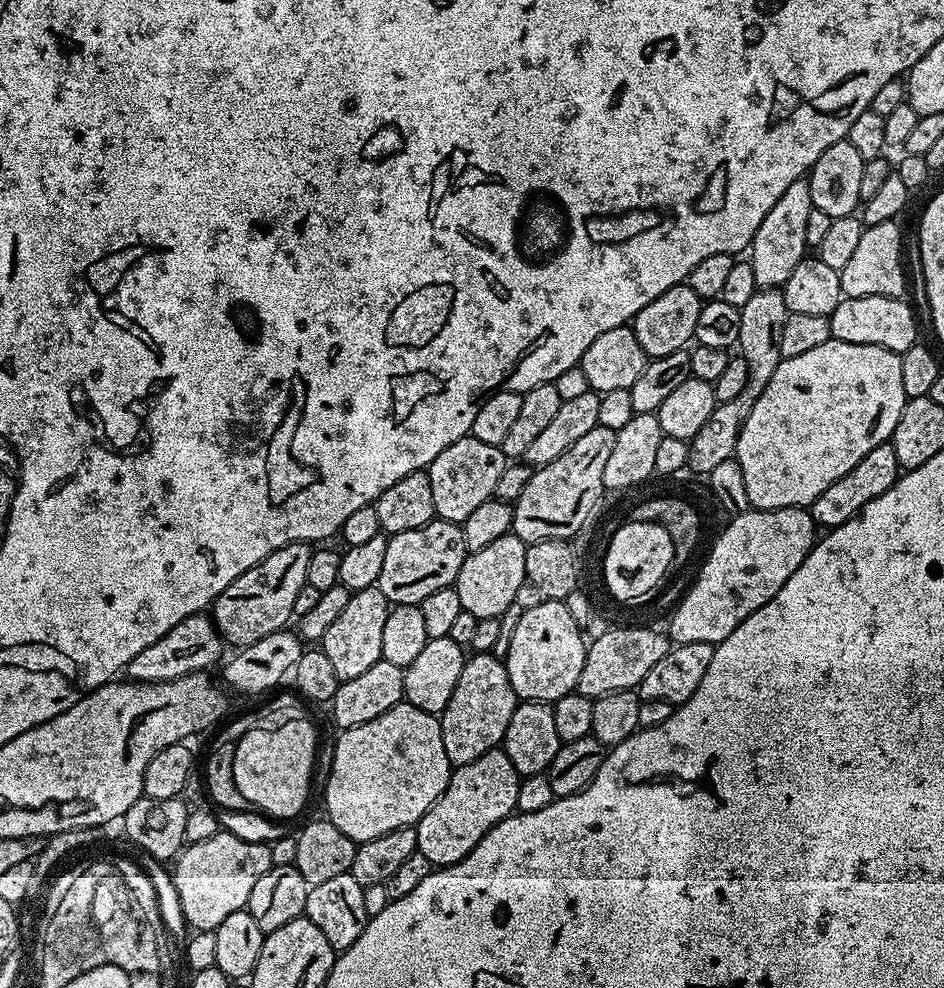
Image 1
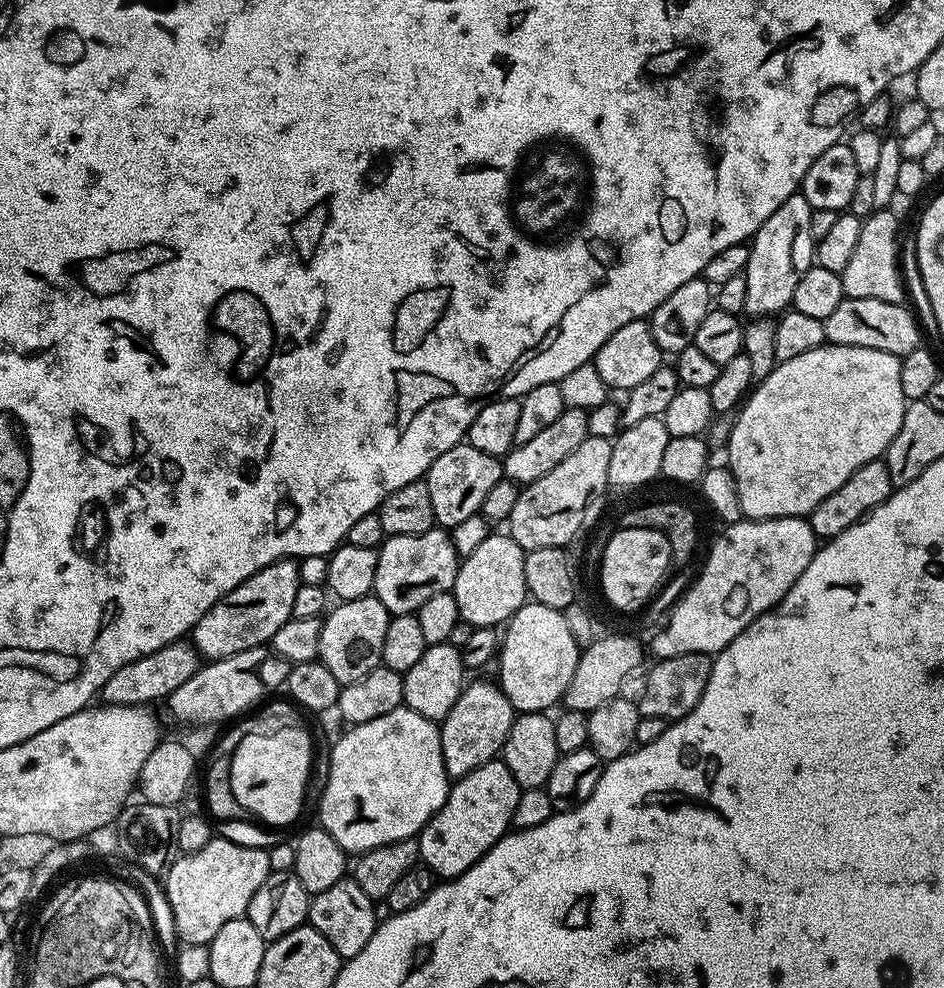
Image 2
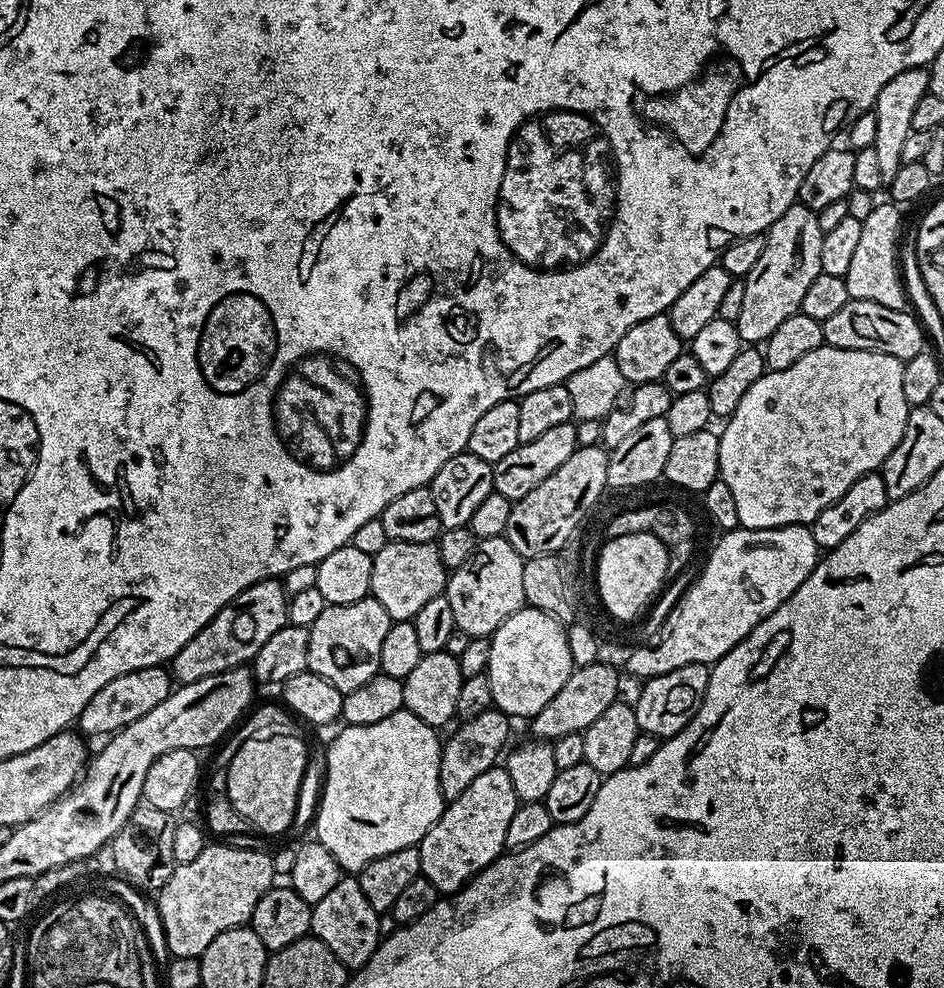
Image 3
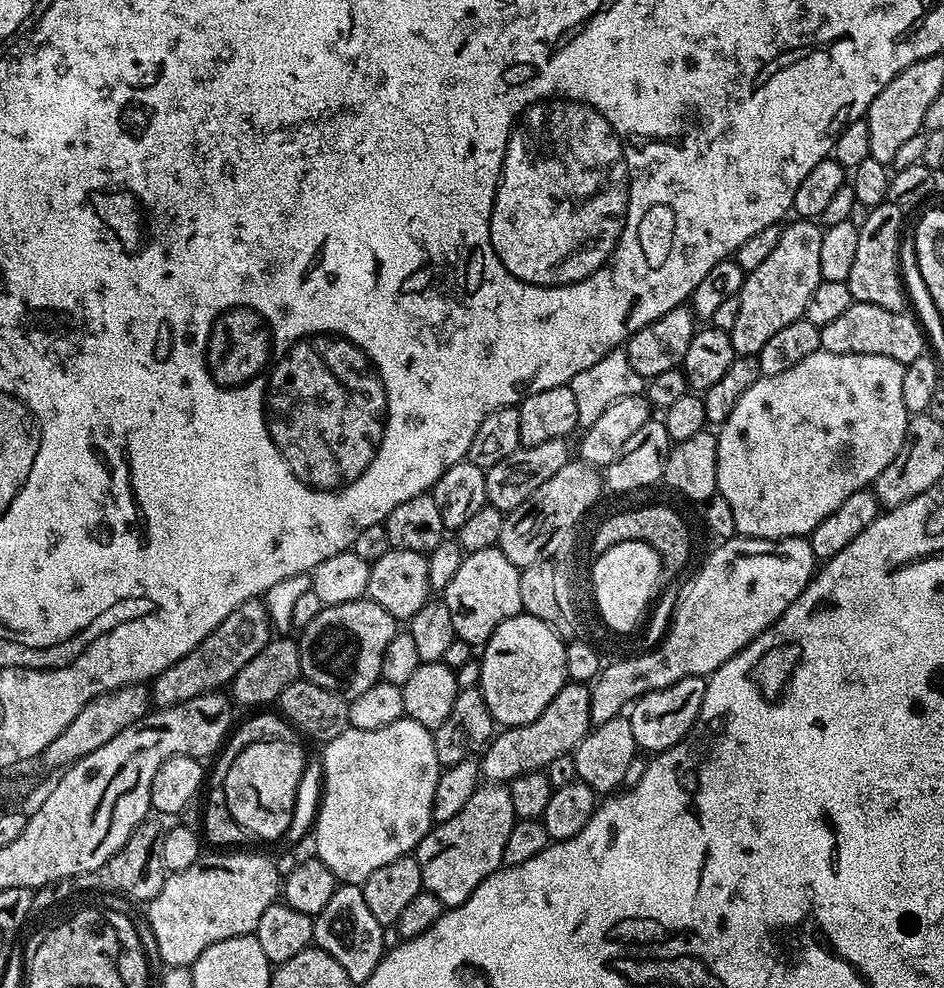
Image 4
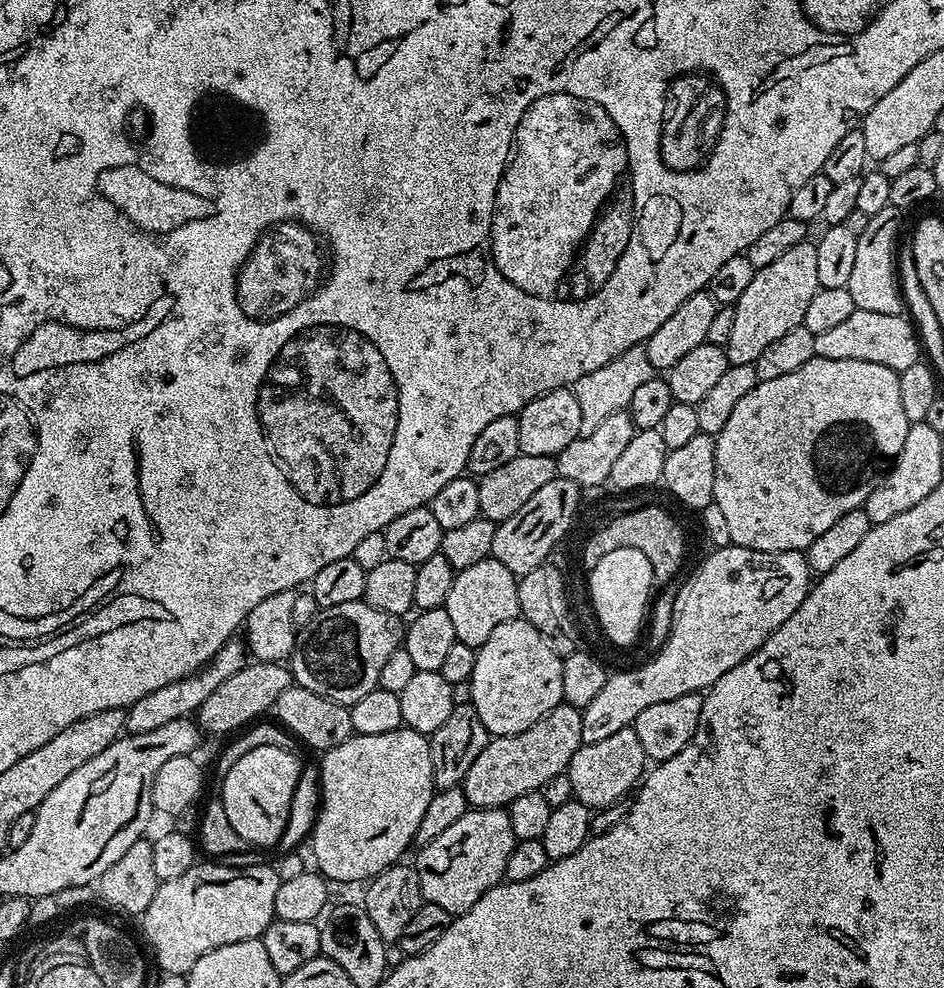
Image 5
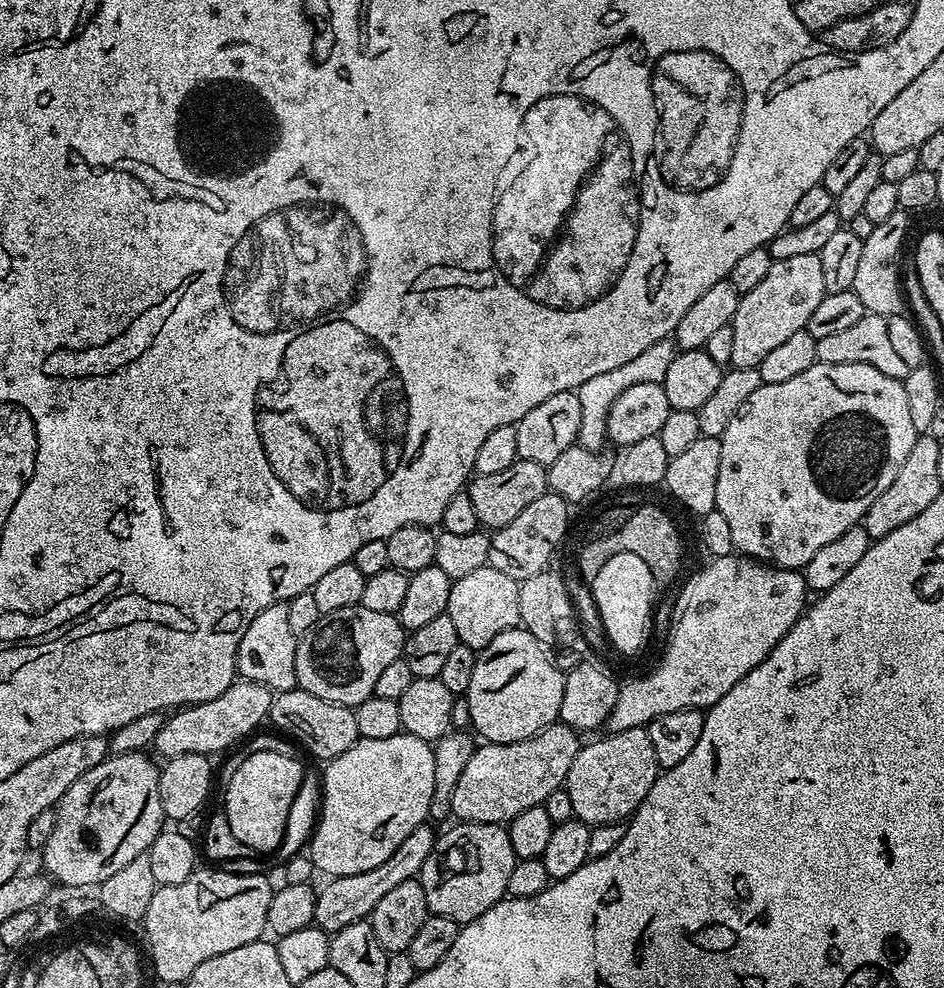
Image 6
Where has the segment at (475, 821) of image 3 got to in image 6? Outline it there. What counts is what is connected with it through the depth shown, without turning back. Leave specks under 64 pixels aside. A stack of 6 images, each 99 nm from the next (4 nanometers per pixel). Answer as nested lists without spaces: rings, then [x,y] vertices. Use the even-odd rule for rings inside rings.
[[[456,822],[453,825],[449,832],[441,831],[437,835],[430,858],[422,862],[418,879],[422,894],[426,894],[429,913],[445,916],[457,926],[463,926],[505,899],[506,882],[510,882],[510,870],[514,870],[517,859],[504,824]]]

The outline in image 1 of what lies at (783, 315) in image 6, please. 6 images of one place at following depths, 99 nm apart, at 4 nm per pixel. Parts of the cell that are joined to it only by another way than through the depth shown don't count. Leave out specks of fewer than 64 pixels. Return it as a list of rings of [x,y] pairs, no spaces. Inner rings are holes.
[[[804,178],[790,182],[790,187],[782,193],[782,198],[778,198],[778,202],[770,206],[770,214],[762,218],[762,226],[758,226],[750,245],[750,263],[754,270],[757,289],[783,289],[786,278],[790,278],[794,266],[798,266],[798,262],[806,258],[809,251],[806,242],[806,222],[810,218],[812,208],[810,186]]]

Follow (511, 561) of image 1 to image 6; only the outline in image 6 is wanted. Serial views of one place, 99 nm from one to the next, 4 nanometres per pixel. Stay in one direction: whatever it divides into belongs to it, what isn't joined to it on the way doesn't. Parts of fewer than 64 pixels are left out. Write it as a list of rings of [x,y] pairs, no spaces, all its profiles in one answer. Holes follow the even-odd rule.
[[[491,566],[473,570],[466,574],[466,578],[453,580],[446,615],[450,622],[454,622],[460,643],[479,650],[486,647],[498,634],[517,627],[520,624],[519,589],[519,583],[510,578],[510,574],[502,574],[502,570]]]

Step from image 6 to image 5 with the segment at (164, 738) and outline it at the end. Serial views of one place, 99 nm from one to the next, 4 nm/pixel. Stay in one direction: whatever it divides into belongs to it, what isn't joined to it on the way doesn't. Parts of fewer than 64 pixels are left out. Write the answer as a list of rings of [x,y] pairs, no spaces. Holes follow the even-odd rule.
[[[249,662],[242,670],[238,670],[238,674],[226,678],[226,682],[222,682],[222,686],[218,686],[218,690],[214,690],[214,694],[210,694],[206,702],[202,702],[198,713],[199,727],[205,733],[232,731],[235,733],[259,721],[263,717],[260,715],[275,705],[278,694],[291,688],[293,683],[291,671],[283,663]]]

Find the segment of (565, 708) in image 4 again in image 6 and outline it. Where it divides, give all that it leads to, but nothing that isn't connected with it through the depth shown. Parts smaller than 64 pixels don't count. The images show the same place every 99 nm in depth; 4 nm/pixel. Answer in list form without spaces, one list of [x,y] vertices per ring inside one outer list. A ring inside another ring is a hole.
[[[559,722],[547,724],[522,742],[481,743],[458,776],[450,810],[457,821],[465,824],[504,824],[513,820],[522,810],[543,804],[554,790],[565,787],[568,771],[581,747],[576,729]]]

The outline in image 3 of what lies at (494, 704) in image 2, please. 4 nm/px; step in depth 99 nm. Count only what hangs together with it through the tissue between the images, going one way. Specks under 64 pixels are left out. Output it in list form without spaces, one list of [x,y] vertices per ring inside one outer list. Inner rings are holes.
[[[491,706],[476,716],[467,717],[463,723],[464,725],[449,740],[443,741],[440,749],[438,782],[445,801],[458,798],[458,794],[462,794],[462,790],[466,790],[466,786],[470,786],[470,782],[478,778],[478,774],[486,774],[486,770],[497,767],[505,751],[504,743],[508,740],[509,717],[495,707]]]

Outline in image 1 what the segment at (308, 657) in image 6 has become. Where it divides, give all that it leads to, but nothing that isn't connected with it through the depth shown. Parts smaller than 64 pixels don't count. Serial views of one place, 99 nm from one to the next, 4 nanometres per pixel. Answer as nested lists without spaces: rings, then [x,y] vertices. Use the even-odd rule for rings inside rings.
[[[378,586],[364,588],[349,595],[346,610],[338,614],[337,620],[330,626],[330,630],[326,630],[322,641],[322,650],[326,658],[330,658],[330,663],[334,665],[334,674],[338,674],[340,681],[358,678],[358,674],[370,670],[370,666],[380,660],[382,629],[389,607],[388,599]]]

